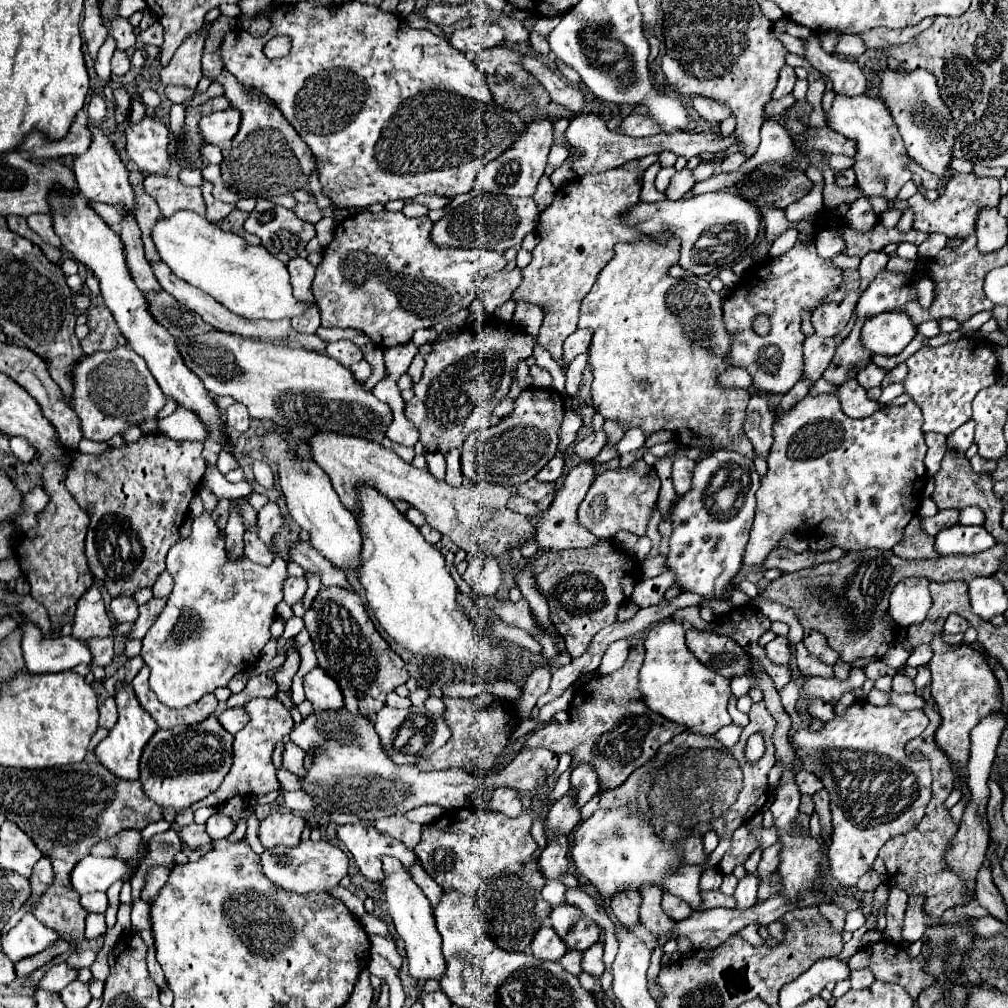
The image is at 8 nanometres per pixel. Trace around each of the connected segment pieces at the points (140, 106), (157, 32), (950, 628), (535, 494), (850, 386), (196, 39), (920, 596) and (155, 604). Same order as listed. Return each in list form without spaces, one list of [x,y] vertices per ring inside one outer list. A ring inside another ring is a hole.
[[[131,97],[131,112],[130,112],[130,121],[134,124],[138,123],[145,116],[146,108],[143,103],[138,101],[138,97]]]
[[[156,21],[148,29],[142,31],[140,37],[145,44],[160,47],[164,41],[163,27]]]
[[[950,614],[948,620],[946,620],[946,626],[944,626],[944,632],[946,634],[956,634],[956,632],[966,632],[970,628],[970,624],[958,616],[958,614]]]
[[[532,478],[530,482],[524,482],[524,484],[520,484],[520,486],[516,486],[516,494],[518,496],[526,496],[526,498],[530,498],[532,502],[538,502],[540,498],[544,498],[546,494],[550,494],[550,492],[554,492],[556,490],[556,484],[542,484],[542,482],[538,482],[536,478]]]
[[[850,378],[840,384],[836,396],[842,404],[842,410],[852,418],[866,418],[882,408],[880,402],[872,402],[870,398],[866,398],[866,390],[858,384],[856,378]]]
[[[196,30],[194,34],[186,36],[178,52],[168,62],[168,66],[164,66],[160,72],[160,80],[164,86],[188,86],[188,88],[198,86],[202,78],[200,58],[202,58],[204,40],[206,34],[202,30]]]
[[[910,576],[896,584],[890,596],[890,616],[902,628],[918,624],[926,618],[932,606],[928,580],[924,576]]]
[[[152,598],[144,606],[140,606],[140,616],[134,622],[134,630],[130,632],[128,638],[144,638],[144,634],[148,632],[148,628],[154,624],[154,620],[158,618],[158,614],[162,612],[164,604],[166,604],[166,598]]]

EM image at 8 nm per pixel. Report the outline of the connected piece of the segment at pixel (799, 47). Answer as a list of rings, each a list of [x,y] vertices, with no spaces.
[[[772,30],[772,36],[776,38],[776,40],[780,40],[788,52],[793,54],[798,54],[799,56],[804,56],[804,40],[800,38],[796,38],[790,36],[788,34],[776,34],[774,30]]]

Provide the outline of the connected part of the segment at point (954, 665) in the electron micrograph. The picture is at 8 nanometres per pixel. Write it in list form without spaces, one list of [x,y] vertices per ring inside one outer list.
[[[936,636],[932,642],[934,658],[928,664],[932,670],[932,698],[938,706],[938,712],[942,716],[942,724],[936,732],[936,744],[948,754],[954,768],[960,768],[964,772],[964,766],[968,762],[970,754],[970,730],[986,718],[986,714],[992,714],[1002,708],[1002,692],[998,686],[998,680],[994,678],[986,654],[974,649],[971,644],[959,645],[959,648],[948,648],[948,644],[942,642],[940,636]]]

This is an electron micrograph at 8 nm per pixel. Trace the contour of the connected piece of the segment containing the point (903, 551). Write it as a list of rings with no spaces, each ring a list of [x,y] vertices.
[[[914,516],[906,526],[906,536],[902,544],[896,544],[892,552],[906,560],[922,560],[922,558],[938,558],[940,554],[934,550],[934,536],[928,536],[922,528],[922,518]]]

